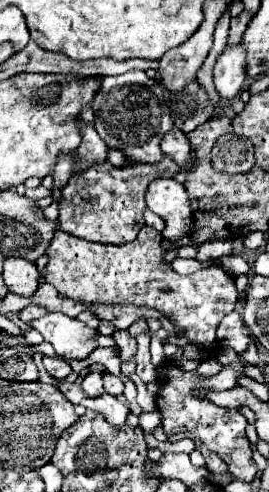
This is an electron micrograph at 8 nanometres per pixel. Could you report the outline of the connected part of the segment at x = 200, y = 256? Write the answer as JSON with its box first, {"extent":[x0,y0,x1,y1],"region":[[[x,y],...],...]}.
{"extent":[195,239,233,263],"region":[[[221,239],[221,241],[207,241],[205,245],[201,245],[201,247],[197,249],[195,259],[201,261],[201,263],[205,263],[205,261],[209,261],[209,259],[219,259],[219,257],[231,255],[231,253],[233,253],[231,241],[225,241],[225,239]]]}

